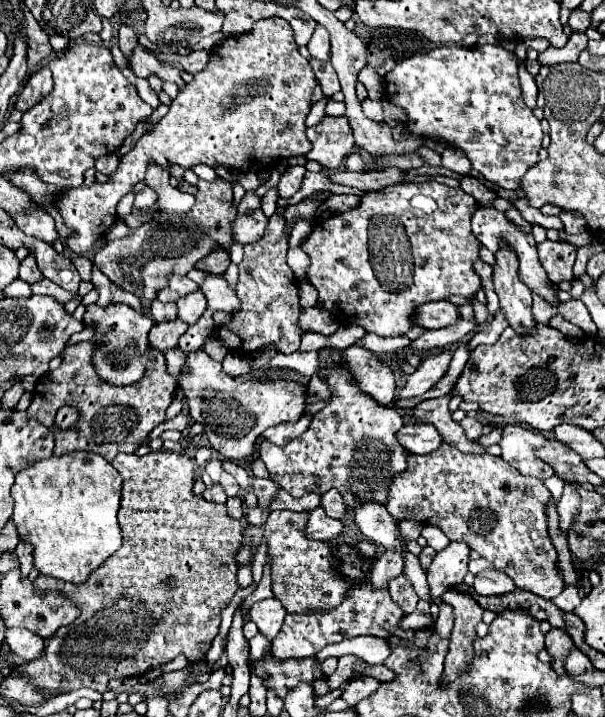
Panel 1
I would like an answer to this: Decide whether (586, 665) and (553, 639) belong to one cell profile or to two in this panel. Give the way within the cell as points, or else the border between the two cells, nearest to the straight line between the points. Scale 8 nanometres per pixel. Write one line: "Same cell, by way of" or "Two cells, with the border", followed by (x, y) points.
Two cells, with the border (567, 673), (566, 668), (564, 668), (564, 660), (565, 657), (569, 654), (569, 649), (572, 649), (574, 647)

